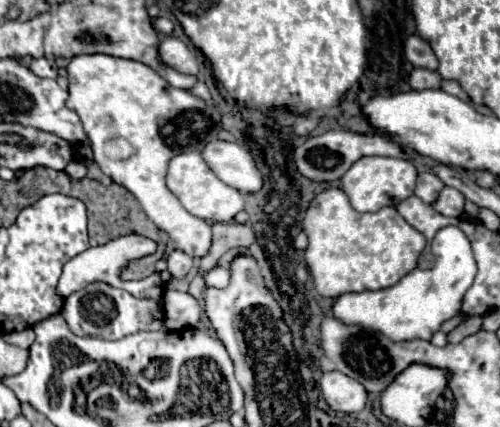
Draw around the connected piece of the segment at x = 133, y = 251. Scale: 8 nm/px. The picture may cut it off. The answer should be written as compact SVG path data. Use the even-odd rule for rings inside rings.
M132 234L132 236L126 236L126 238L116 238L104 246L96 246L96 248L90 248L82 254L78 254L74 260L70 260L66 266L64 266L64 272L60 276L60 282L58 282L58 294L62 294L62 298L68 298L72 292L80 290L82 286L88 286L92 282L108 282L116 288L124 288L128 290L130 294L134 294L136 298L152 298L152 300L160 300L162 292L160 292L160 284L156 286L154 284L154 292L142 292L142 286L136 286L132 282L122 282L120 280L120 270L134 258L142 258L146 254L152 254L156 250L154 242L150 242L148 238L142 238L138 234ZM158 288L158 290L156 290Z

